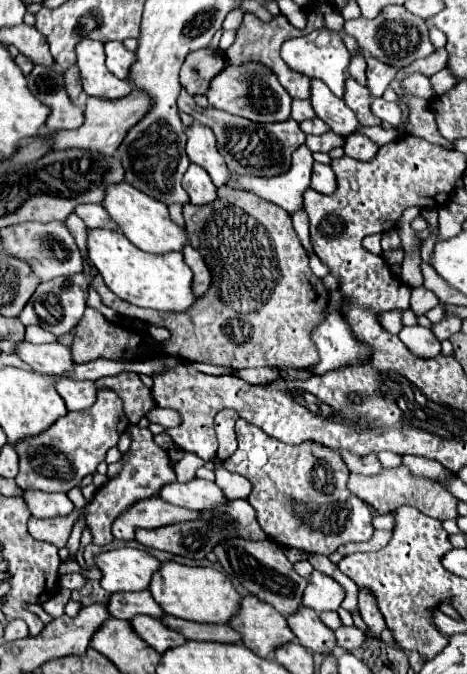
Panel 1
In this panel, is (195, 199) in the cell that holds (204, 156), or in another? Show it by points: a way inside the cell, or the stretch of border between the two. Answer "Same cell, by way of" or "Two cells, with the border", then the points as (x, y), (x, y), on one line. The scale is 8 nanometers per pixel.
Two cells, with the border (191, 163), (200, 165), (202, 169), (205, 169), (206, 173), (208, 173), (209, 175), (209, 178), (212, 179), (212, 183), (218, 189)

